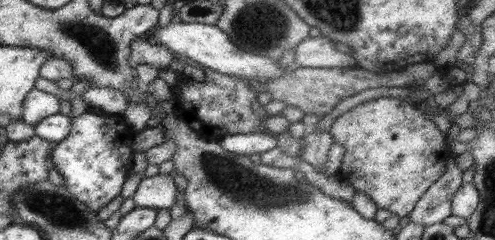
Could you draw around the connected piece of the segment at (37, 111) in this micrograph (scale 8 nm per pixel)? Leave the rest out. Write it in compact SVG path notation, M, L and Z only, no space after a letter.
M32 87L32 90L24 96L20 116L22 116L22 122L33 127L37 122L40 122L40 119L58 113L58 109L60 109L58 97Z

